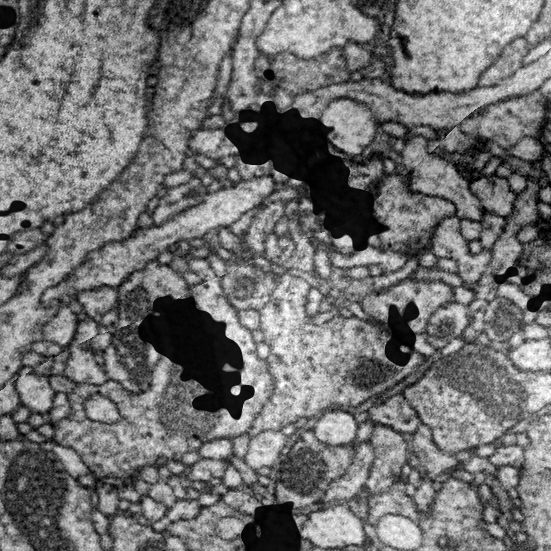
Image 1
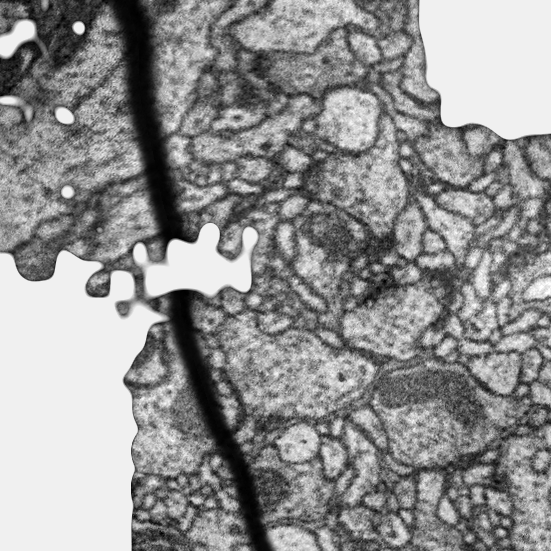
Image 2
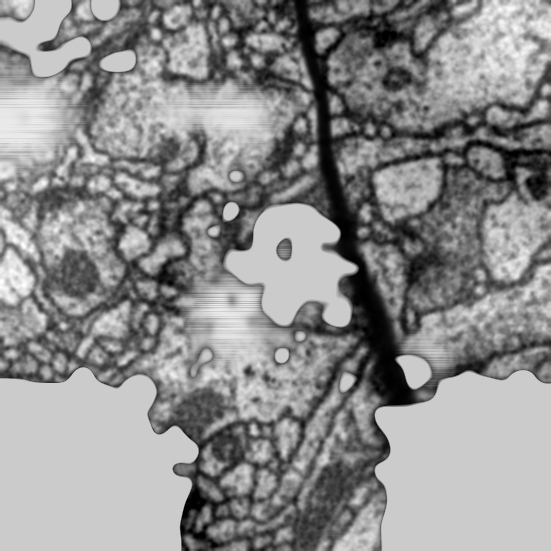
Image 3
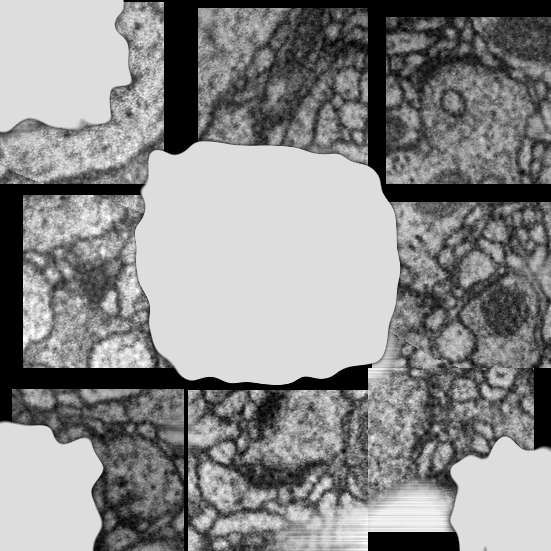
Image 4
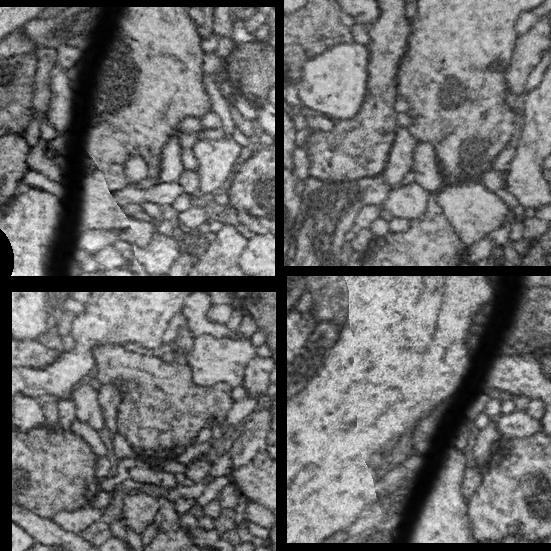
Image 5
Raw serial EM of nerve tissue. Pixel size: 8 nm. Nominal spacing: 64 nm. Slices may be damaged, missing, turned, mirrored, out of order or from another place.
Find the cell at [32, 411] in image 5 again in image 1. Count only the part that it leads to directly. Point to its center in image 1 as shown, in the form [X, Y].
[336, 428]

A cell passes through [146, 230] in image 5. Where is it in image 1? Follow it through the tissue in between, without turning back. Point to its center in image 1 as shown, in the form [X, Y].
[158, 490]

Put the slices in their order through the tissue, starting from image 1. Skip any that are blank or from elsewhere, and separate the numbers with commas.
1, 2, 4, 3, 5

